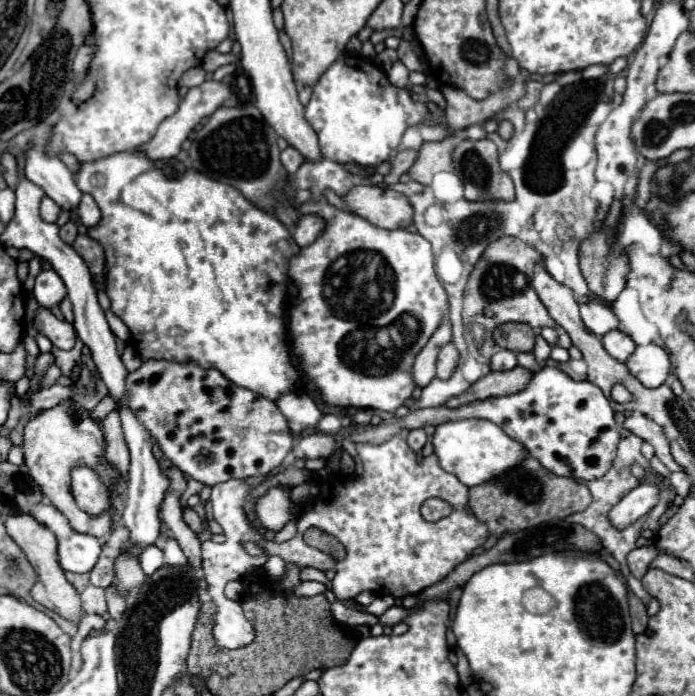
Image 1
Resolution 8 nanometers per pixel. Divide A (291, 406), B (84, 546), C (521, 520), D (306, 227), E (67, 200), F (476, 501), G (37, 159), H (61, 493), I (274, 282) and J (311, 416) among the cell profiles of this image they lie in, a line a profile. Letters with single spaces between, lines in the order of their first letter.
A J
B
C F
D
E G
H
I

